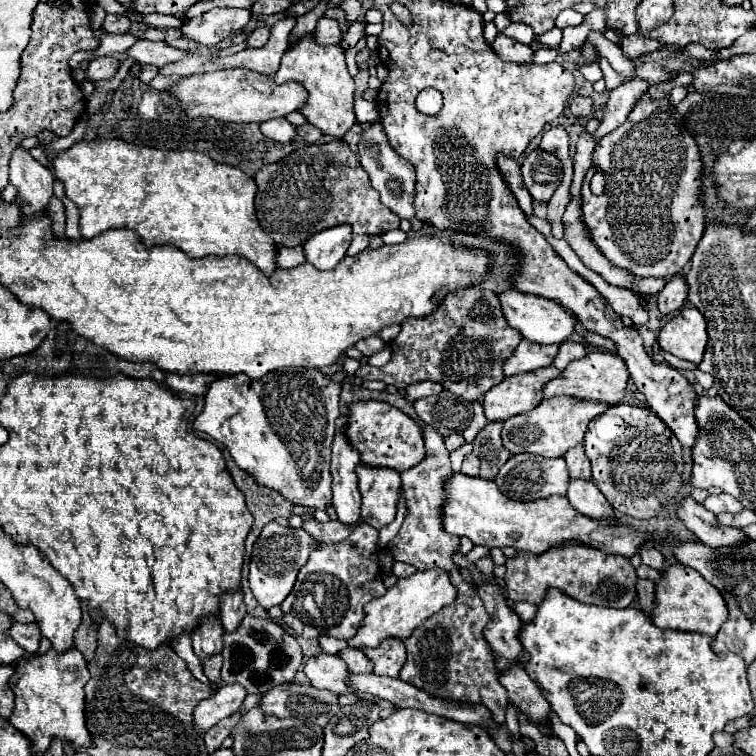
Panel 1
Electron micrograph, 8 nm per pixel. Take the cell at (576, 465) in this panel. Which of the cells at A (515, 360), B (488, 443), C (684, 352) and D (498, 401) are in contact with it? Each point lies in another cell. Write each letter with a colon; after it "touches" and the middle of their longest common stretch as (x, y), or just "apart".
A: apart
B: apart
C: apart
D: apart

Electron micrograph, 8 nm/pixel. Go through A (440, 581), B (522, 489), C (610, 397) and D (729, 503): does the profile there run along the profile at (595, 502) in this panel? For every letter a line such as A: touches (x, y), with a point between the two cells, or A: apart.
A: apart
B: touches (567, 486)
C: apart
D: apart

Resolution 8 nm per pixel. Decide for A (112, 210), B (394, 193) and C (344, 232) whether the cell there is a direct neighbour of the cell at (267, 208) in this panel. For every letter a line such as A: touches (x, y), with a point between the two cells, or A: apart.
A: touches (257, 218)
B: touches (375, 189)
C: touches (329, 228)

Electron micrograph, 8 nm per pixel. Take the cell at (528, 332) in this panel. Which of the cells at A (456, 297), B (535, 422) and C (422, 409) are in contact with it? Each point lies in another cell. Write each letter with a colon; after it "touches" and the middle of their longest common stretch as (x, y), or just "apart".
A: touches (506, 319)
B: apart
C: apart

